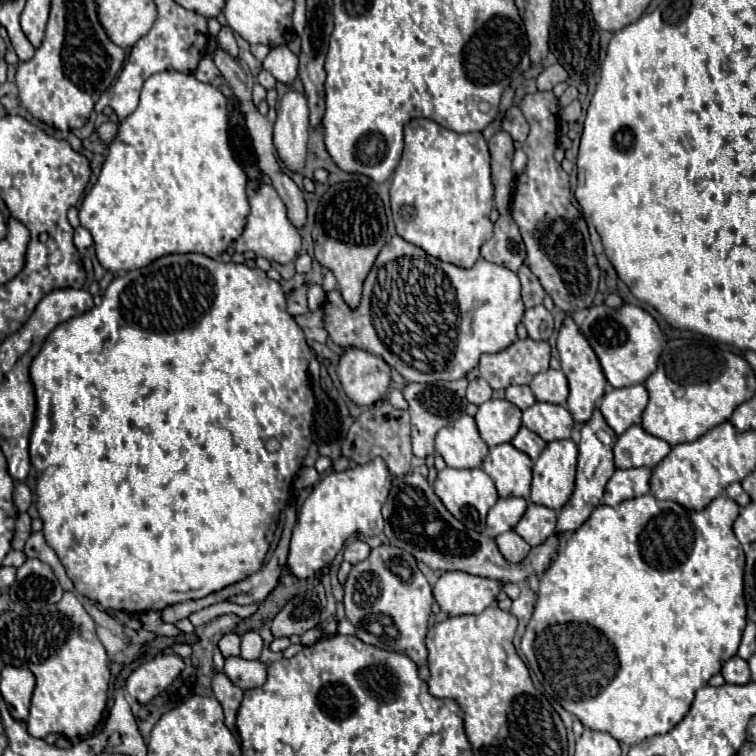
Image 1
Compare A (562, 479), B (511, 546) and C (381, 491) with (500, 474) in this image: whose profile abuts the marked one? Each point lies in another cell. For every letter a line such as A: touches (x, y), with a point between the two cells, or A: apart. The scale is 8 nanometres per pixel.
A: touches (531, 479)
B: apart
C: apart

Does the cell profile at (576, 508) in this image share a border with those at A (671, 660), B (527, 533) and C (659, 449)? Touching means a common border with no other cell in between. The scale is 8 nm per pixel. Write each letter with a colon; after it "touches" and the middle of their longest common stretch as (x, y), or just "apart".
A: touches (583, 521)
B: touches (556, 522)
C: touches (613, 452)

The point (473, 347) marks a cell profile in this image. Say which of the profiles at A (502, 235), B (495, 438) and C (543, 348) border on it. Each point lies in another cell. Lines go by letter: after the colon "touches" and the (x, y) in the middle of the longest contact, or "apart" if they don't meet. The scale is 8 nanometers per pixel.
A: touches (498, 264)
B: apart
C: touches (494, 352)

